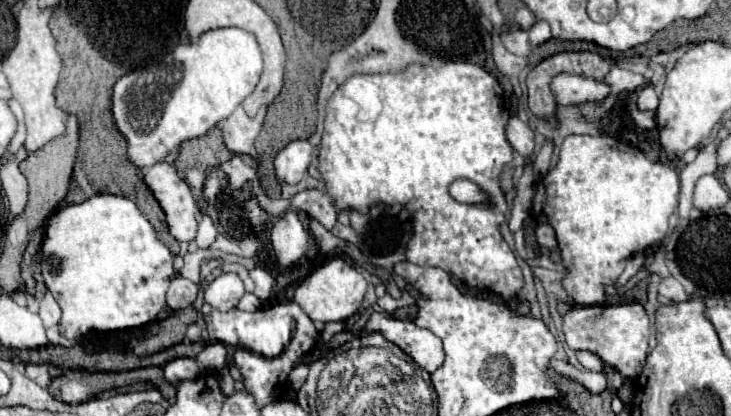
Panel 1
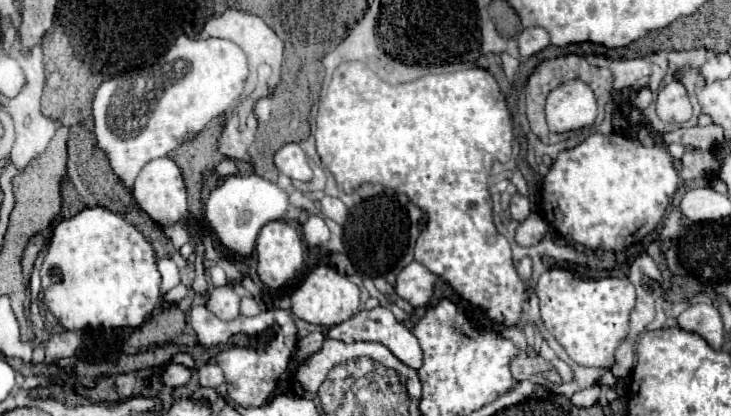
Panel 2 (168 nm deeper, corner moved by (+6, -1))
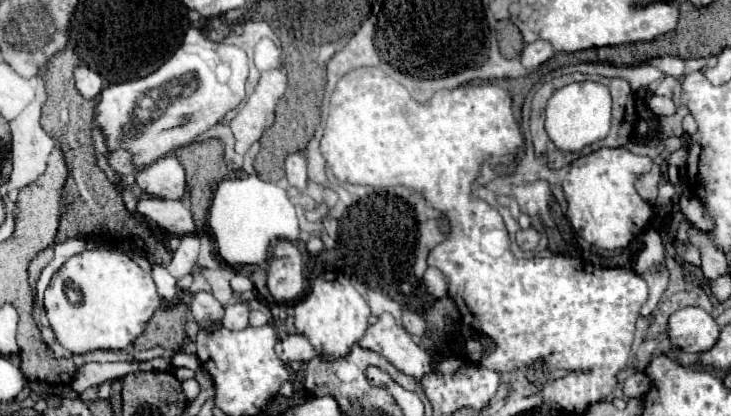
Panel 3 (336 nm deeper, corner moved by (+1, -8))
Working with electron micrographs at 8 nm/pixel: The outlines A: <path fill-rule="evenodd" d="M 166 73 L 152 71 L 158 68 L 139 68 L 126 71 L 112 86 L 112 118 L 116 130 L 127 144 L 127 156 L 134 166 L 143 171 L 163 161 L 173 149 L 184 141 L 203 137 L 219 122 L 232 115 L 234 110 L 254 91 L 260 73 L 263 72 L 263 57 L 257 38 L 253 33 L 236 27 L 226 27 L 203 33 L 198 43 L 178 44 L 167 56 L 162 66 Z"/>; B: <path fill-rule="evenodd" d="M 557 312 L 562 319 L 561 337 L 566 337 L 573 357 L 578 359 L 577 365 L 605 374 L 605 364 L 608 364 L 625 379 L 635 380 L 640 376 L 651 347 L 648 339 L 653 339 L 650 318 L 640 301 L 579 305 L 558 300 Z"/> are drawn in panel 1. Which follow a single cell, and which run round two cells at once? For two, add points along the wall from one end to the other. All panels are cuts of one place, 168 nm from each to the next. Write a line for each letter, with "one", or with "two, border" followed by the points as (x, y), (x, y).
A: one
B: two, border (572, 353), (587, 350), (596, 354), (605, 363)

